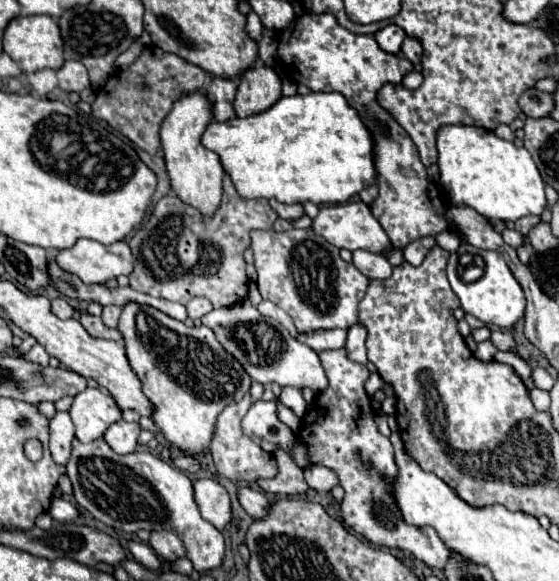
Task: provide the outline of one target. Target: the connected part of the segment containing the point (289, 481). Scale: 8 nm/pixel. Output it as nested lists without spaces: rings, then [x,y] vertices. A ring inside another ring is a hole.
[[[278,449],[274,457],[278,461],[278,475],[272,479],[258,481],[260,489],[264,489],[266,493],[282,495],[282,497],[304,495],[308,491],[308,485],[304,481],[304,471],[294,463],[294,459],[286,451]]]

